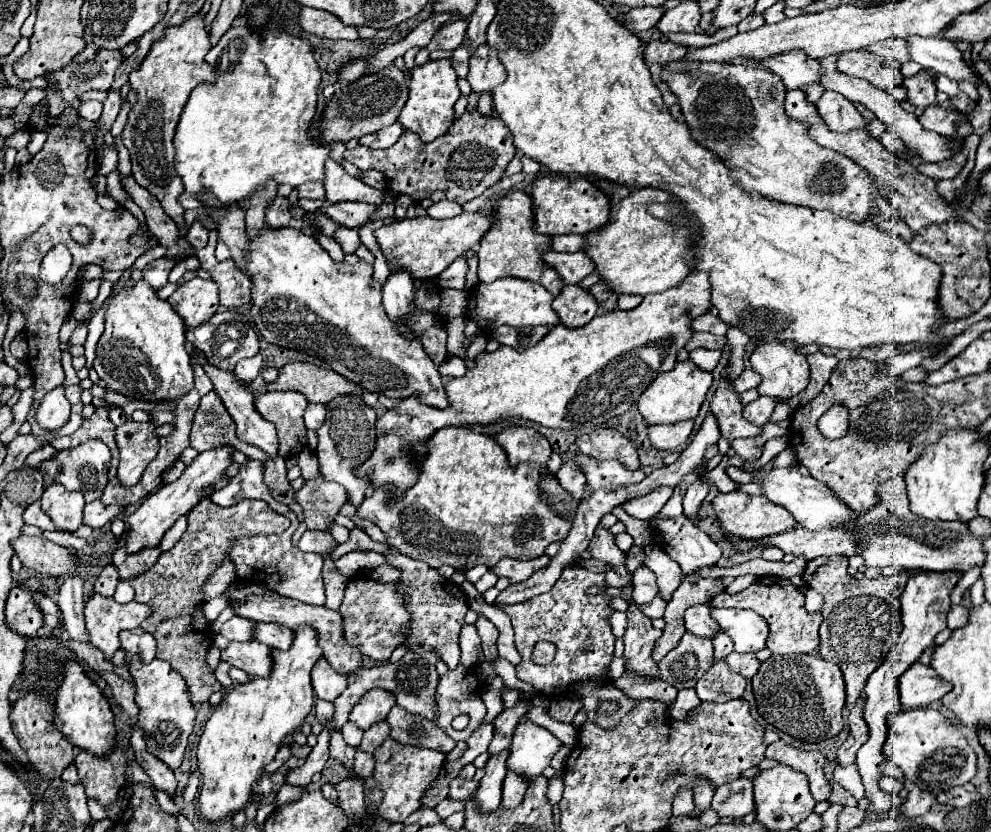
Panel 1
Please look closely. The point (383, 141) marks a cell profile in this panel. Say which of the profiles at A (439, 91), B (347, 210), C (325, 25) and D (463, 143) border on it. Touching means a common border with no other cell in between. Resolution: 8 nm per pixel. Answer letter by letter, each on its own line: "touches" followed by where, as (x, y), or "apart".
A: touches (401, 124)
B: apart
C: apart
D: touches (382, 148)

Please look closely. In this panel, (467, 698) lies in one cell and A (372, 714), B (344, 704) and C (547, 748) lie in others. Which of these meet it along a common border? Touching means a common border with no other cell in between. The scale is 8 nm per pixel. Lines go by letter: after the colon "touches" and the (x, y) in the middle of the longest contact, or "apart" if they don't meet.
A: apart
B: touches (433, 701)
C: apart

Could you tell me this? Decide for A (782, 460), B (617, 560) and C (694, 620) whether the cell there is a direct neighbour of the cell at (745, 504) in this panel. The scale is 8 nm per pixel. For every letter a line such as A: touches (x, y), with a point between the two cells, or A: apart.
A: apart
B: apart
C: apart

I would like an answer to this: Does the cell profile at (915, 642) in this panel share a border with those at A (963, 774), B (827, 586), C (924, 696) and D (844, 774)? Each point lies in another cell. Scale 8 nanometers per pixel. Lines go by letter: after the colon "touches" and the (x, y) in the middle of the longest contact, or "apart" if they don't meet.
A: touches (887, 730)
B: touches (897, 637)
C: touches (898, 684)
D: touches (860, 777)

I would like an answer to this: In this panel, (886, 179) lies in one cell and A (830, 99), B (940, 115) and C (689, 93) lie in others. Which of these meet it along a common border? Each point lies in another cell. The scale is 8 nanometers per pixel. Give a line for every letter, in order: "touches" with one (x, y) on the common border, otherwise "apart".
A: touches (829, 127)
B: apart
C: touches (830, 148)

